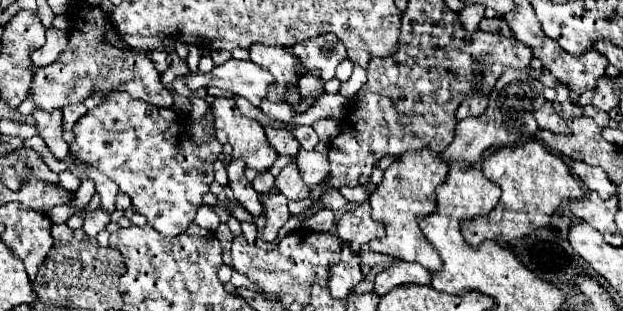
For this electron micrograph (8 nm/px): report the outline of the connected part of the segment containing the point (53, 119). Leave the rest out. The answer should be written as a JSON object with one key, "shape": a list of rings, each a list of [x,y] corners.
{"shape":[[[40,107],[32,113],[40,137],[44,137],[48,149],[54,153],[56,159],[64,159],[68,155],[68,145],[62,139],[62,109],[58,111],[44,111]]]}

